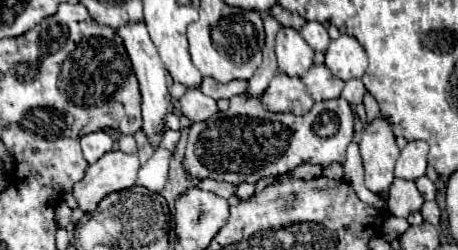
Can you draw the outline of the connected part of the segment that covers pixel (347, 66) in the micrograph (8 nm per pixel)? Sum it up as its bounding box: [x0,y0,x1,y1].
[325,34,367,80]

